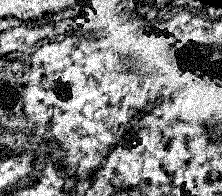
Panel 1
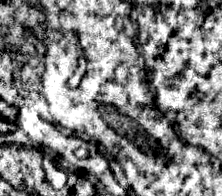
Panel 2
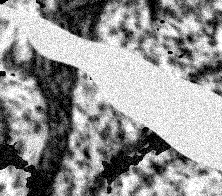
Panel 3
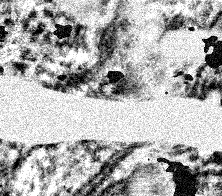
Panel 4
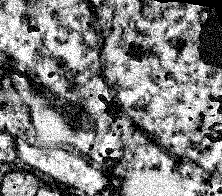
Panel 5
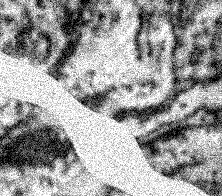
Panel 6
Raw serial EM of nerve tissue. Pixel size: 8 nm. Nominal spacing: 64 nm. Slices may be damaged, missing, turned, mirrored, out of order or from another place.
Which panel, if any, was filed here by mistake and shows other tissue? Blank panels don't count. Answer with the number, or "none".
3

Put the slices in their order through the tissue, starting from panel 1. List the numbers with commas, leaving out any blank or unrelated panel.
1, 6, 2, 4, 5

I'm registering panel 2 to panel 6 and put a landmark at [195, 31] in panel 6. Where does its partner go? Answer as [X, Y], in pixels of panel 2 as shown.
[27, 48]

